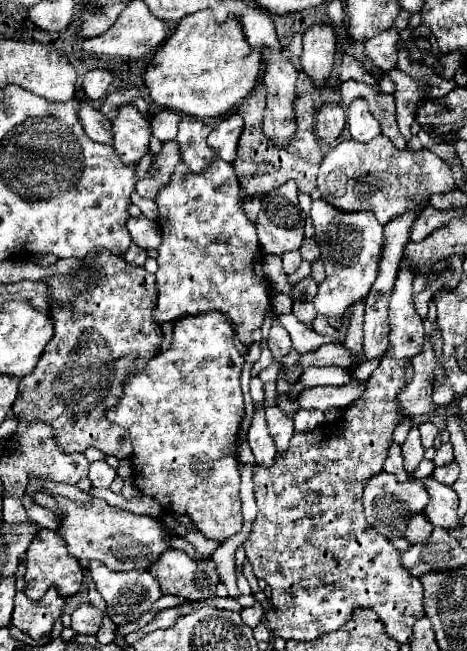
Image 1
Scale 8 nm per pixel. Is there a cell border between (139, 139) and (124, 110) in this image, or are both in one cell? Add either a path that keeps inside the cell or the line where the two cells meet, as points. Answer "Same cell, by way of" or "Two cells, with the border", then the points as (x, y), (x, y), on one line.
Same cell, by way of (137, 139), (124, 126)

